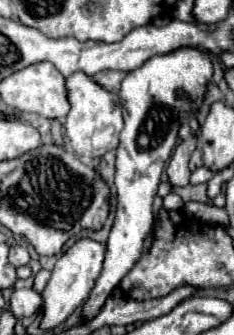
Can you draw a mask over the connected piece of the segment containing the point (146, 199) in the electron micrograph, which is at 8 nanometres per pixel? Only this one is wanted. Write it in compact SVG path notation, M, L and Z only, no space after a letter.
M179 47L177 51L147 59L139 69L129 71L121 83L119 101L125 127L117 147L117 215L107 239L103 271L83 307L85 317L97 315L111 289L121 283L129 267L133 267L133 263L141 257L143 239L149 235L153 225L151 205L157 195L161 175L175 149L181 125L203 105L207 85L213 77L211 59L213 55L209 55L209 51L201 51L201 47Z

